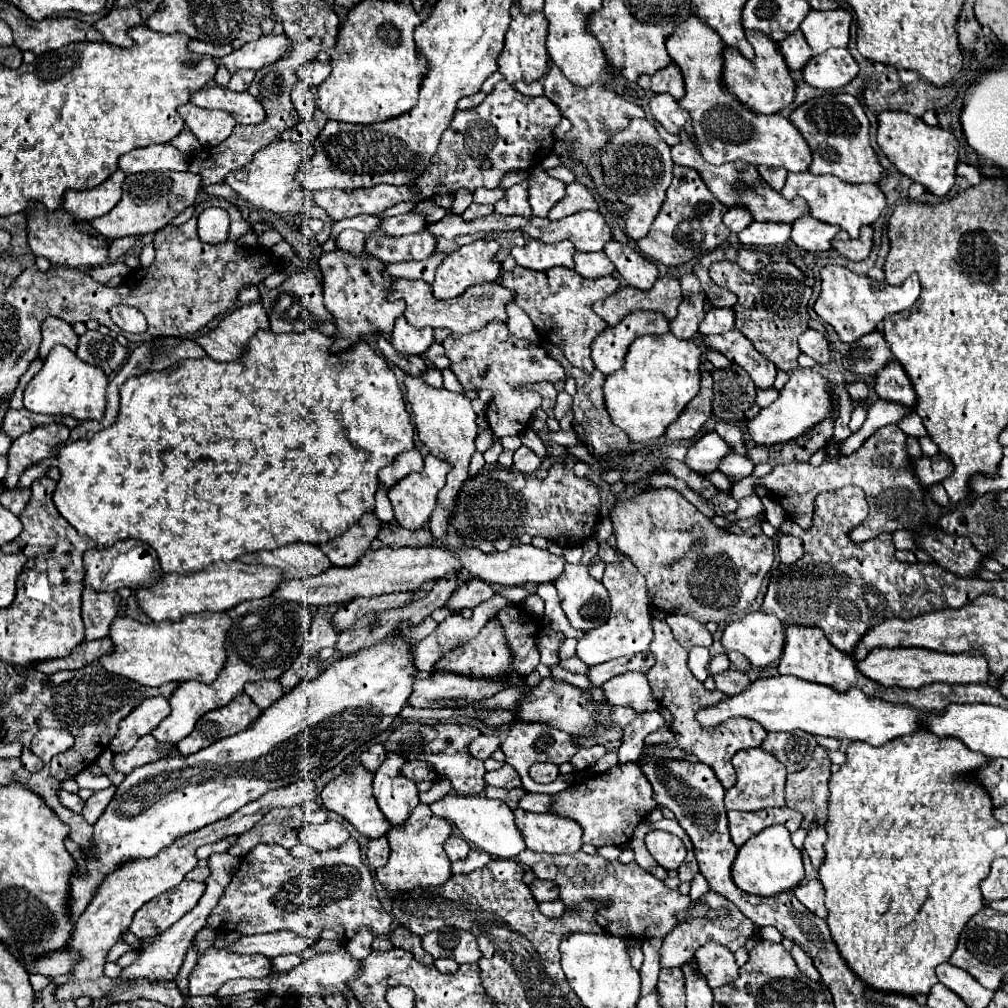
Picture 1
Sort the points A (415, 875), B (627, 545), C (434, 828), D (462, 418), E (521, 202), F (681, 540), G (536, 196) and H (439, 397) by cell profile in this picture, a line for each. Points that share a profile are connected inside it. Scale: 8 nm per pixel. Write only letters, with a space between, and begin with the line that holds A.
A C
B F
D H
E
G

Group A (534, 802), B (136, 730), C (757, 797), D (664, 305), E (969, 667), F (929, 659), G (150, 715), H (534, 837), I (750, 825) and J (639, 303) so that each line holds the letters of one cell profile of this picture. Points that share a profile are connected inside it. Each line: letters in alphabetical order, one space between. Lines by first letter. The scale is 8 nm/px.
A
B G
C
D J
E F
H
I

